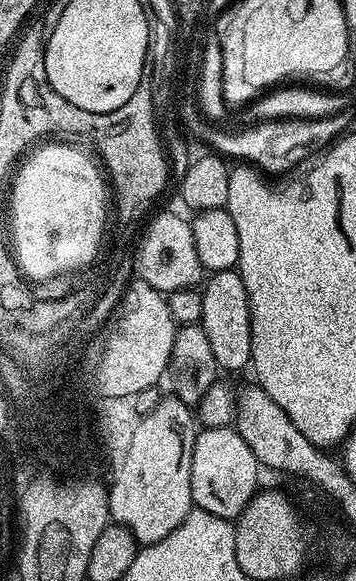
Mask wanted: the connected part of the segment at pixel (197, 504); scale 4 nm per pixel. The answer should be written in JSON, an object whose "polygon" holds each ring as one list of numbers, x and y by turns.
{"polygon":[[233,426,199,430,192,449,192,497,194,507,221,519,237,520,248,501,259,490,258,458]]}

